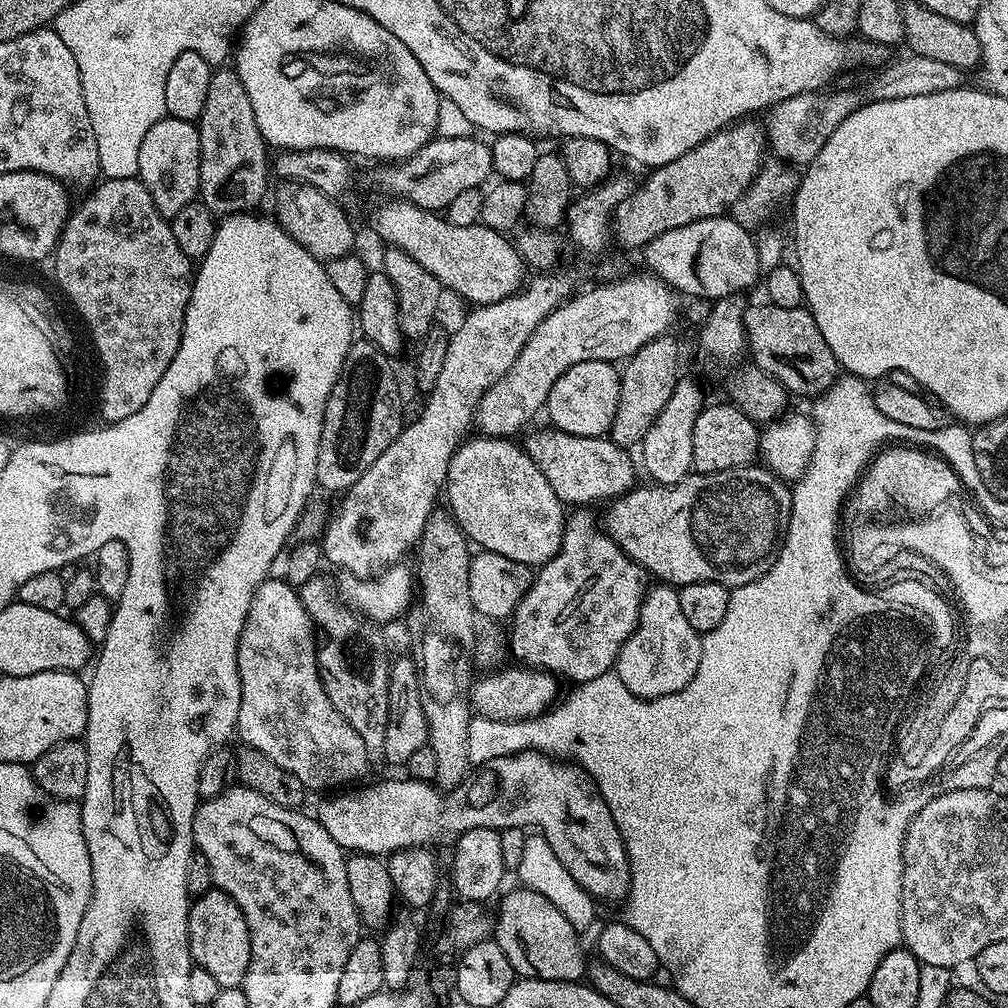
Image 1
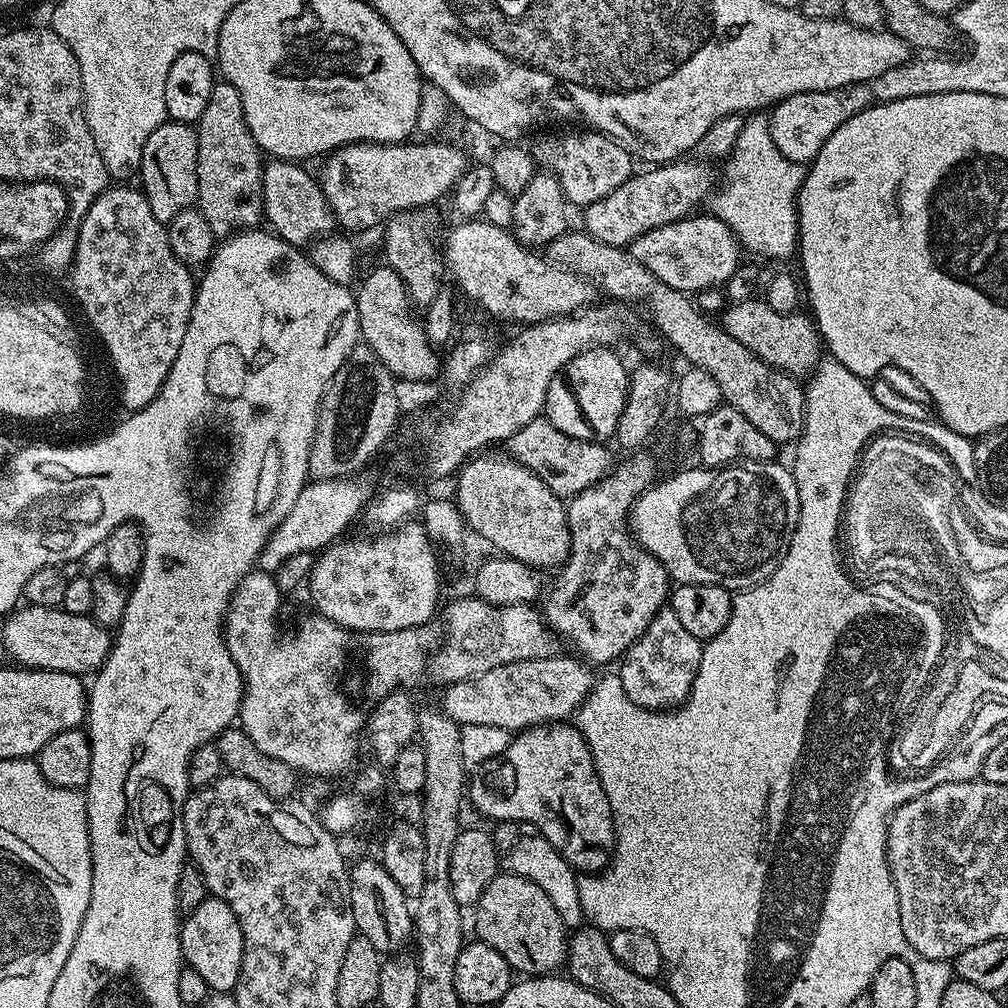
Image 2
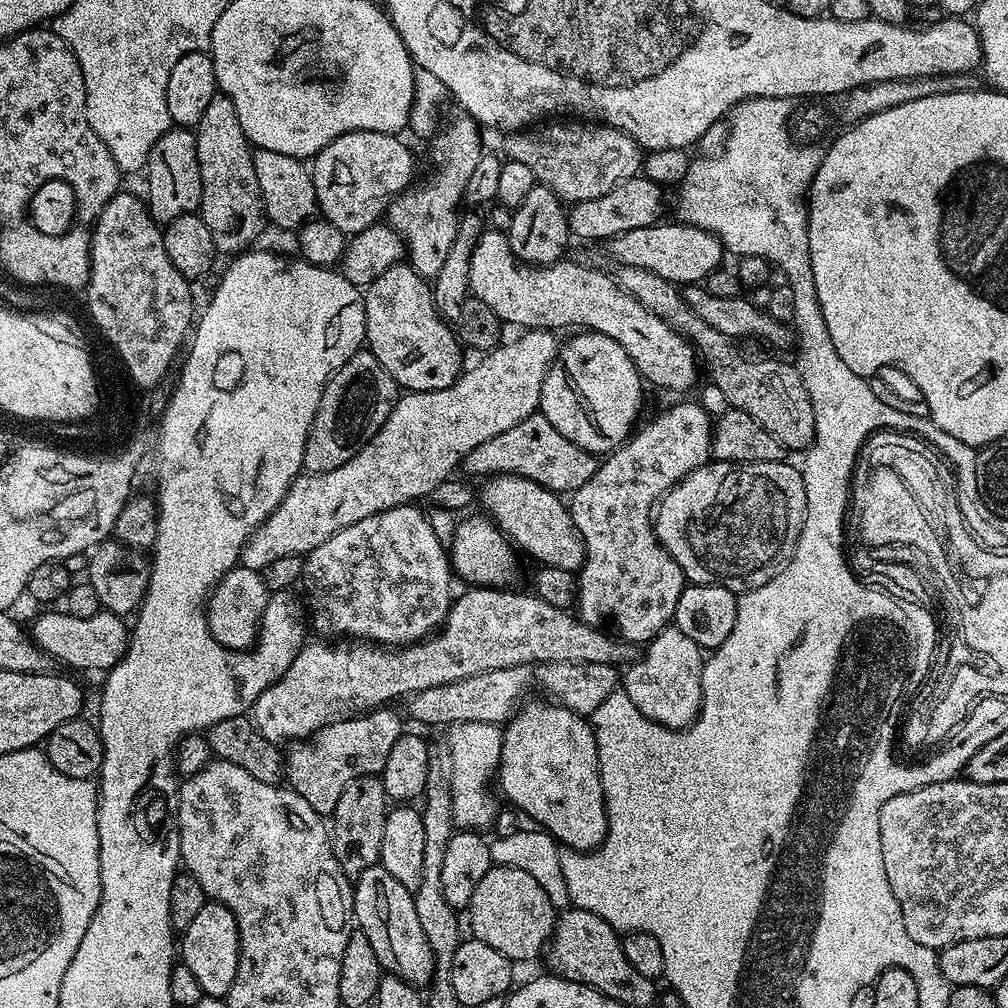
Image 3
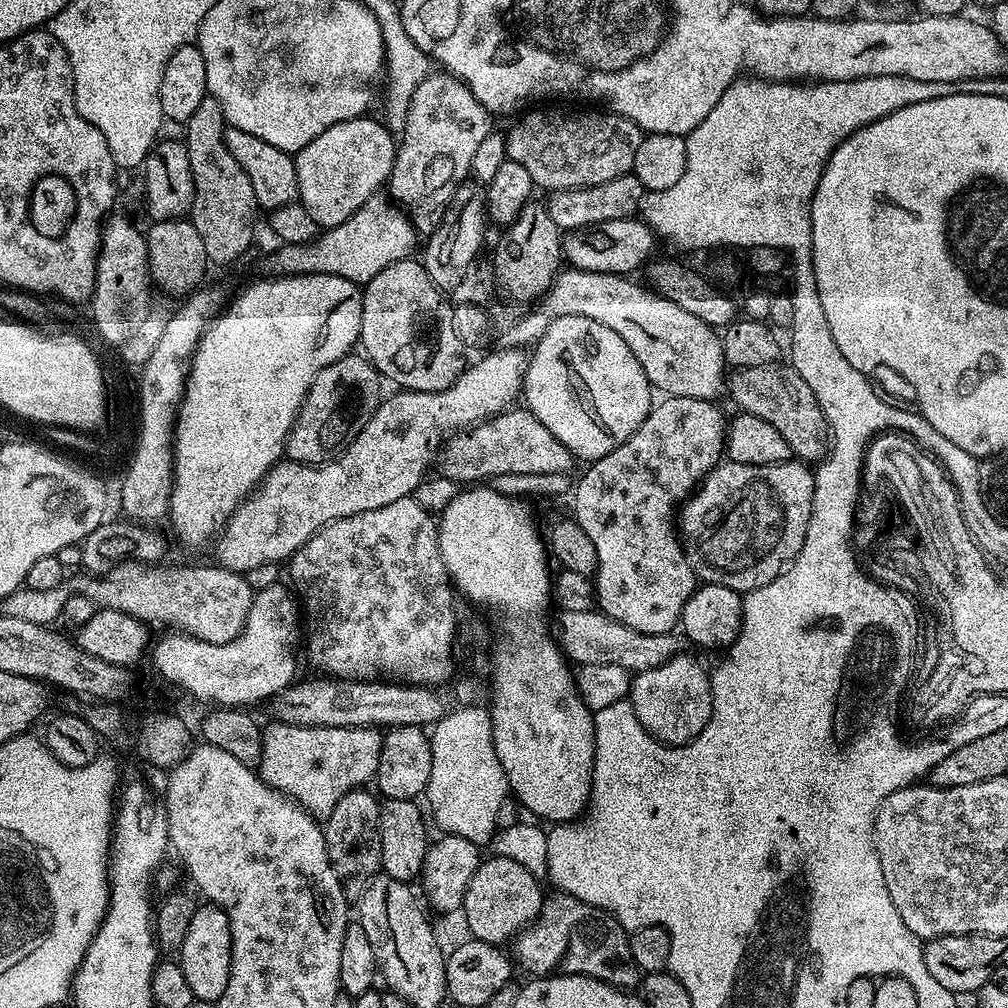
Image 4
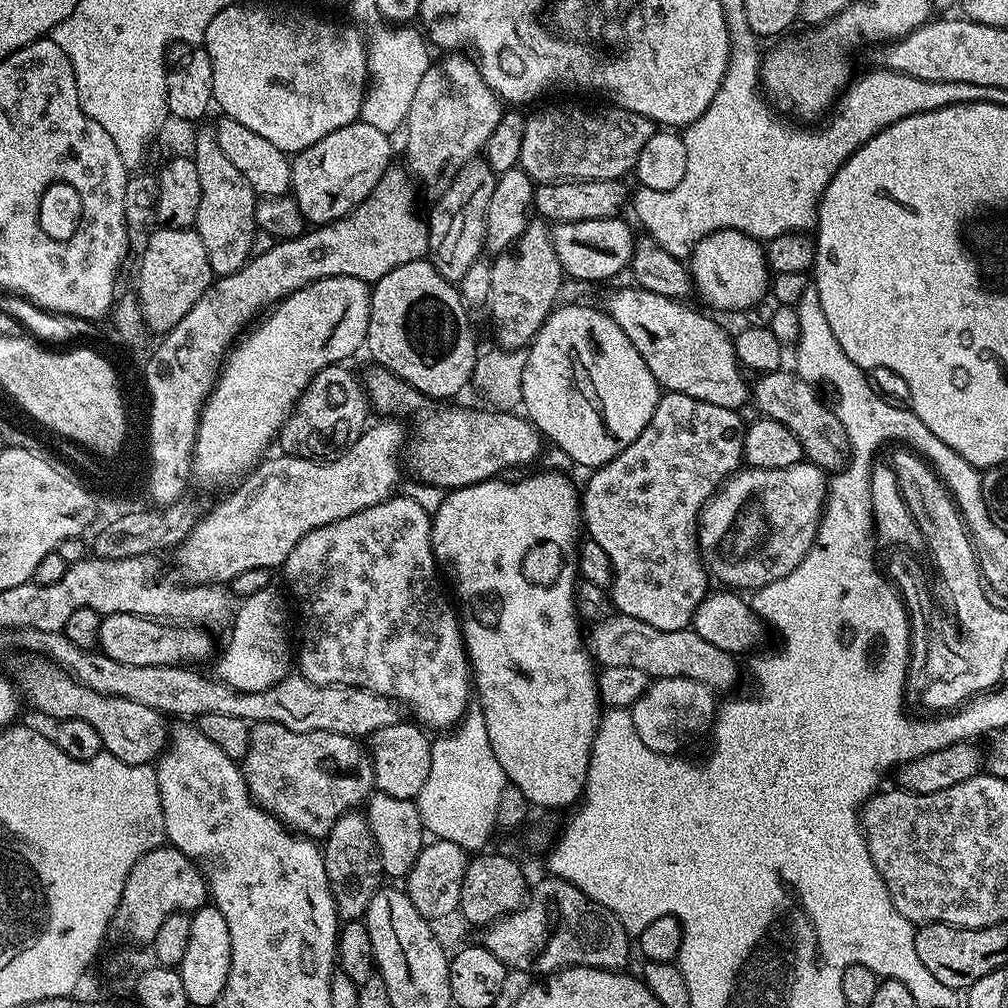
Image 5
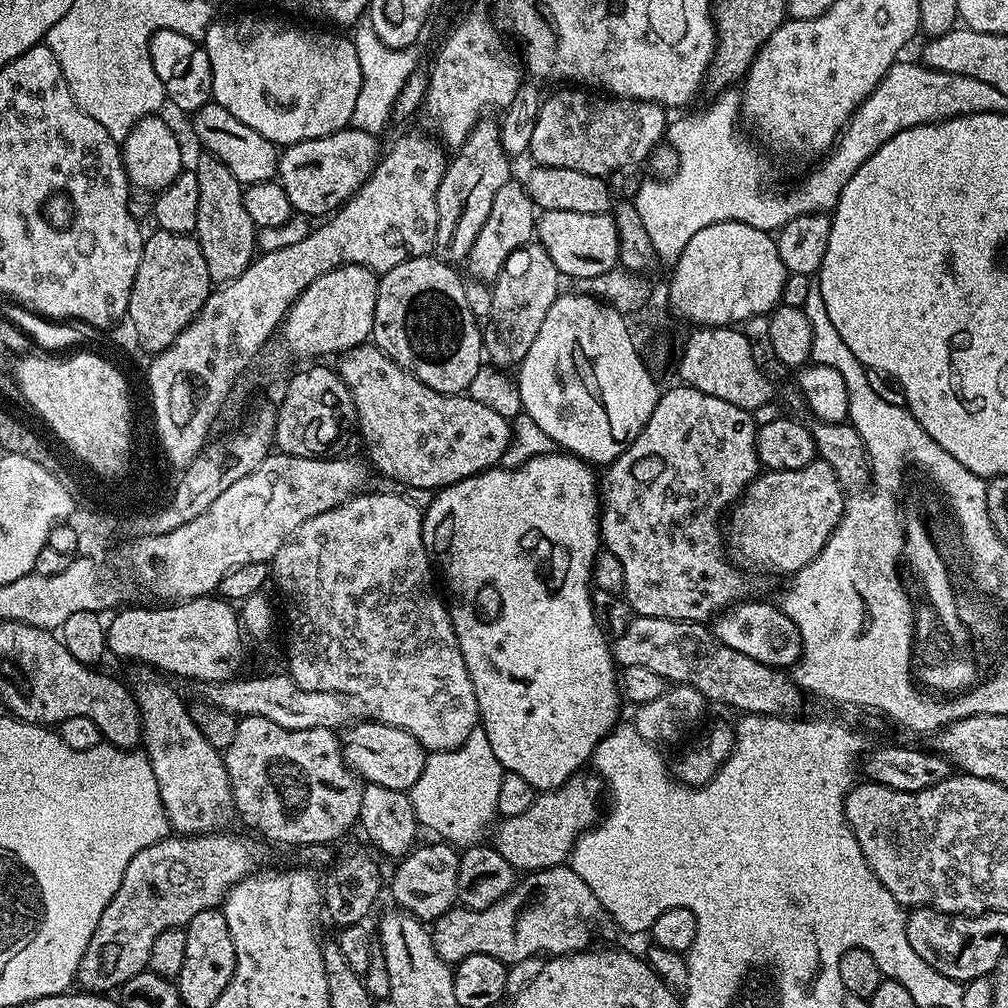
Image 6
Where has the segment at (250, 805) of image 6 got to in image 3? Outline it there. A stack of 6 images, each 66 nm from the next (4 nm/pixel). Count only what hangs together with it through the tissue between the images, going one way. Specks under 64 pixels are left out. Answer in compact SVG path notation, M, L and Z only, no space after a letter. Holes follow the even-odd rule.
M381 706L351 718L335 720L318 729L311 738L289 747L292 749L283 757L287 787L306 798L315 812L332 813L342 790L346 790L351 780L383 773L386 758L390 758L390 750L394 750L394 742L398 742L405 728L392 706Z

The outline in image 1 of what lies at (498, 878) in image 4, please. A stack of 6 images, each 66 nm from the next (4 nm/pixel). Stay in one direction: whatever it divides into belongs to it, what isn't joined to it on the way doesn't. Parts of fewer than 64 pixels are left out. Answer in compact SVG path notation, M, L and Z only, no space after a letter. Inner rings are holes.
M523 886L499 897L500 909L494 912L494 939L502 946L502 954L517 974L525 980L553 980L554 982L583 981L586 976L581 933L576 932L549 898Z

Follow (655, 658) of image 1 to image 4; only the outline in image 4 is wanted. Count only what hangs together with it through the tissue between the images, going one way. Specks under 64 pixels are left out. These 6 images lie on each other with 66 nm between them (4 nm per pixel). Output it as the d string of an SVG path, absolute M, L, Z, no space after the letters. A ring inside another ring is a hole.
M677 654L654 666L645 672L637 672L632 678L632 690L630 693L630 703L634 714L638 714L638 722L656 740L664 744L689 744L695 736L702 734L706 722L710 722L712 713L712 681L709 669L703 668L692 656Z

